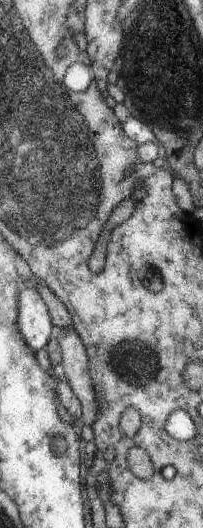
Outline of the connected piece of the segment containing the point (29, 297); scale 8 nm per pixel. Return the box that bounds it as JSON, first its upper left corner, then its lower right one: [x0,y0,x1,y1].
[16,284,52,352]

